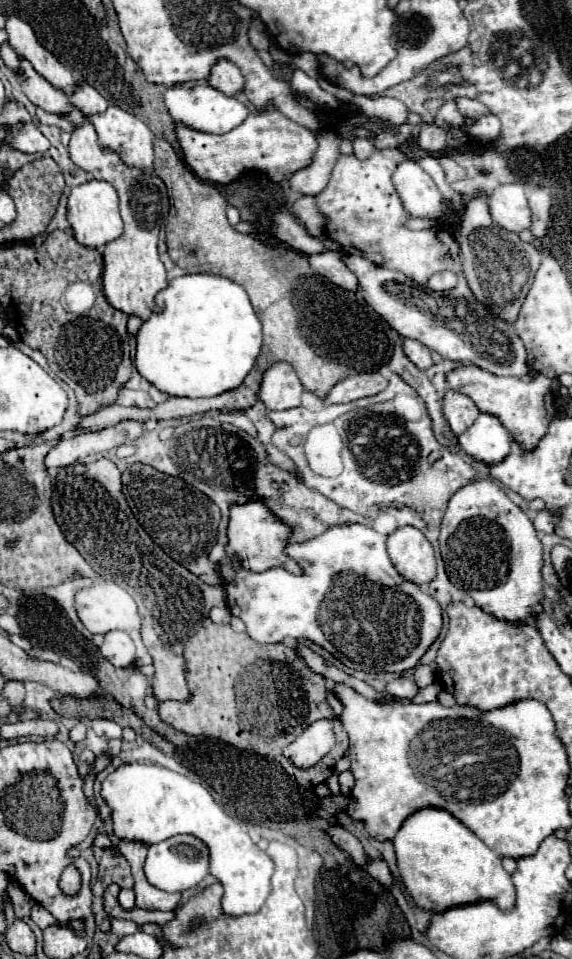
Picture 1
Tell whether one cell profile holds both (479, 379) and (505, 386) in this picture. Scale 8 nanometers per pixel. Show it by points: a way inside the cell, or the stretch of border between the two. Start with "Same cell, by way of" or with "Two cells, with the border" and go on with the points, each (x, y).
Same cell, by way of (492, 384)

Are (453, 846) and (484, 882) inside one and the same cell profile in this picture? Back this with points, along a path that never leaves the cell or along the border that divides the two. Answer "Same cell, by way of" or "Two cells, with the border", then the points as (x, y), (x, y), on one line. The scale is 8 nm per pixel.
Same cell, by way of (470, 865)

